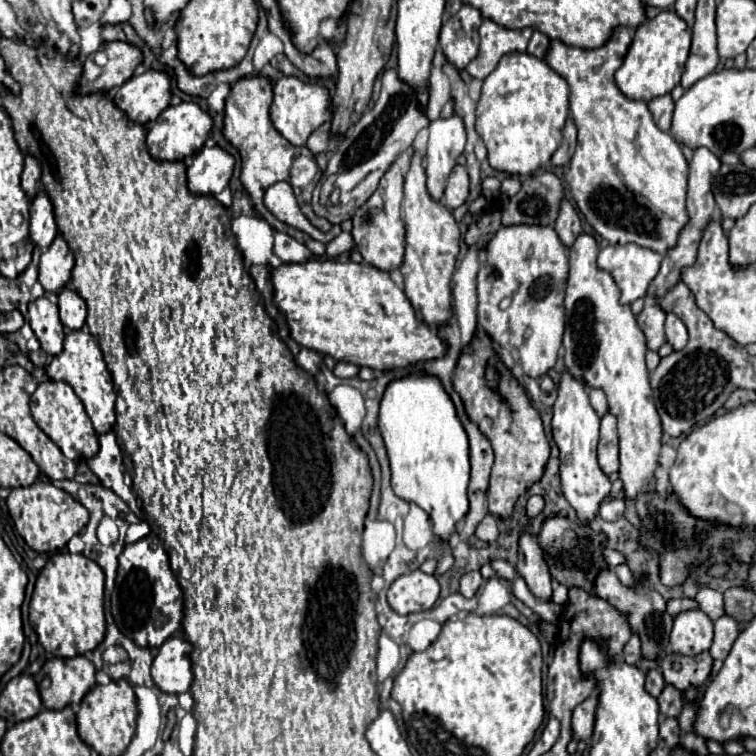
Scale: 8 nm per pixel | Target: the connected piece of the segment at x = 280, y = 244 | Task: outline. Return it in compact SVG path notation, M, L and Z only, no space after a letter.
M275 232L275 256L279 256L283 262L307 262L311 258L311 252L307 246L299 244L295 238L283 232Z

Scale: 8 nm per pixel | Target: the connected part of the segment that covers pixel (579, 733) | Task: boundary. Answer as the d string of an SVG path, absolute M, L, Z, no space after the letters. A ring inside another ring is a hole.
M597 692L583 700L573 712L573 740L589 740L593 734L593 720L595 720L595 706L597 706Z

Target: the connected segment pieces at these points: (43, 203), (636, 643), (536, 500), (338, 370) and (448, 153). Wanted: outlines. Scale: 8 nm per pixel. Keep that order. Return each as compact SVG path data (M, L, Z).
M39 192L33 202L31 202L31 240L41 248L49 248L53 238L57 236L57 224L53 216L53 206L51 200L45 192Z
M633 634L623 648L623 660L627 664L635 664L639 658L641 658L641 640L637 634Z
M531 496L531 498L527 500L527 508L525 508L527 518L529 518L529 520L533 520L533 518L543 510L543 506L545 506L543 496Z
M337 362L337 366L333 368L333 374L337 378L353 378L357 376L357 372L359 372L359 366L349 364L349 362Z
M451 116L447 120L439 118L429 124L429 146L427 146L427 154L425 154L425 174L427 174L425 186L433 200L437 200L437 202L443 200L447 178L457 162L457 156L463 154L463 148L465 148L465 126L459 116Z

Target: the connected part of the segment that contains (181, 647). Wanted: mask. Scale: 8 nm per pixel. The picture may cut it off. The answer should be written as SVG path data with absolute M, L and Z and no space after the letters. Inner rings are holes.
M167 638L153 658L151 676L155 686L167 694L189 692L193 682L193 670L189 660L189 642L181 638Z

